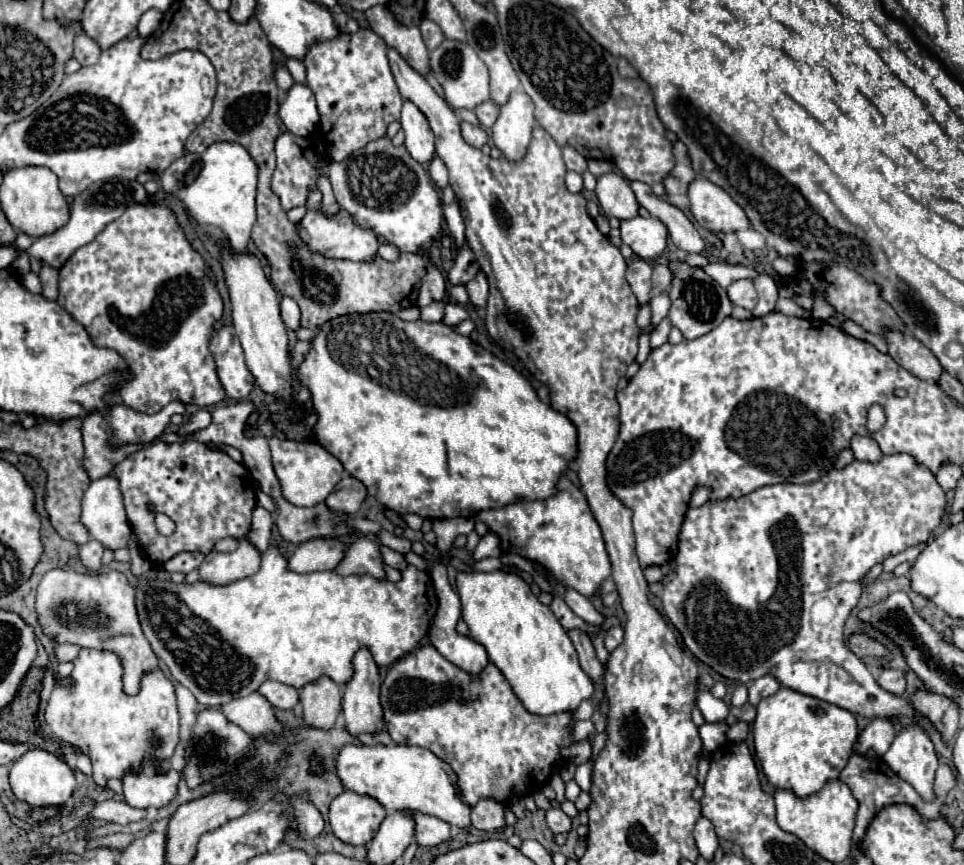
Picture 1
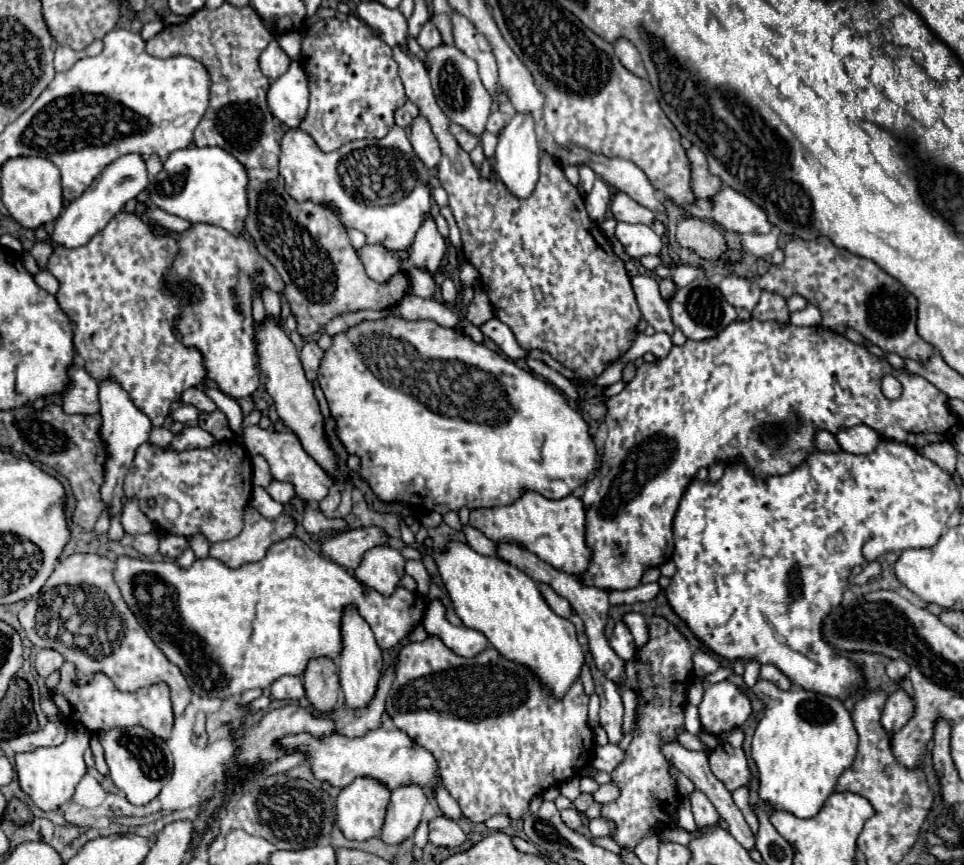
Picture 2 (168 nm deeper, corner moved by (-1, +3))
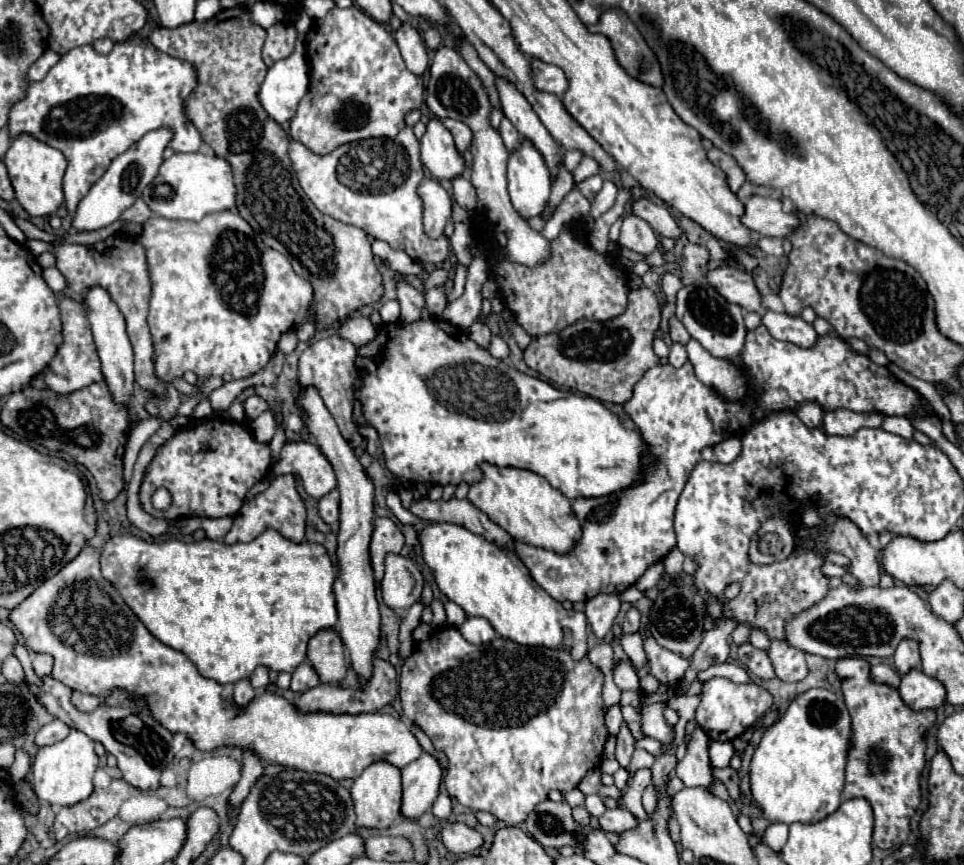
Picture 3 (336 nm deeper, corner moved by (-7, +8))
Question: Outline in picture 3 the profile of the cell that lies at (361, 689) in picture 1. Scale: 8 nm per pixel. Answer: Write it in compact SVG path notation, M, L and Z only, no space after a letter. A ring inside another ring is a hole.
M306 388L298 392L298 406L306 414L306 428L314 438L314 444L322 450L322 454L330 460L340 492L340 530L338 530L338 576L334 582L336 608L338 608L338 624L336 630L350 652L350 664L358 672L358 676L368 680L372 676L372 658L380 644L380 612L376 602L376 586L370 562L370 538L374 530L374 484L368 478L366 470L358 462L354 450L342 438L334 418L322 404L320 394L314 388Z

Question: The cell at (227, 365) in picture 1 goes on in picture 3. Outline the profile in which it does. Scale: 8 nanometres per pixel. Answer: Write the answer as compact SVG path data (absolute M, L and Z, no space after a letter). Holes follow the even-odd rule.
M226 210L226 212L214 212L204 216L200 222L184 222L184 220L166 220L160 216L150 216L144 222L144 230L142 236L138 240L142 244L142 248L146 250L146 260L148 260L148 272L150 272L150 282L152 282L152 294L150 294L150 312L148 312L148 326L150 326L150 334L152 334L152 342L154 342L154 370L156 376L164 382L172 382L174 378L182 378L182 374L186 370L192 370L200 380L210 378L210 376L220 376L222 380L230 382L230 380L240 380L240 378L248 378L252 374L256 374L258 370L262 370L268 360L272 358L272 354L276 352L276 344L282 336L282 332L286 330L294 330L300 328L306 318L312 316L312 304L314 304L314 290L310 288L310 282L302 280L302 276L298 276L292 268L290 262L286 260L286 256L282 256L280 252L268 248L262 238L250 228L250 224L234 210Z

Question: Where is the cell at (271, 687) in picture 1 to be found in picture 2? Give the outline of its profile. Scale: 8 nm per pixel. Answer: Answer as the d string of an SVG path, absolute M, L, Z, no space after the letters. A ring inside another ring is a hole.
M280 677L270 685L270 693L274 699L288 699L298 701L304 697L304 685L300 677Z

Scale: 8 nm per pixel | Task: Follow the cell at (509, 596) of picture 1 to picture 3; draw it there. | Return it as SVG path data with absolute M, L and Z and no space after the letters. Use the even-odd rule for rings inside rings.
M428 524L418 532L418 542L422 546L422 560L432 570L434 580L440 588L440 592L456 602L468 616L482 616L486 618L492 628L502 636L510 638L524 646L546 646L546 648L560 648L568 650L574 660L580 660L586 656L586 616L584 612L564 610L560 602L556 602L540 584L534 584L534 578L530 576L530 570L522 564L522 560L508 548L496 546L494 542L488 542L486 538L454 524Z

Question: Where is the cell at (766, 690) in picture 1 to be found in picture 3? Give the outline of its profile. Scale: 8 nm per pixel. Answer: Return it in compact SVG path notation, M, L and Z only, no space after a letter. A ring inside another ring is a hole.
M770 640L770 660L776 676L784 682L800 682L808 676L804 652L792 648L786 640Z

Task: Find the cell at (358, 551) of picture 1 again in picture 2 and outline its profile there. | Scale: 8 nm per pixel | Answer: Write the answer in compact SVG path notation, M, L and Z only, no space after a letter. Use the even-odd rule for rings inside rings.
M376 545L368 549L368 553L364 553L362 563L354 571L354 575L364 585L380 591L382 595L390 595L404 575L404 557L398 549Z

